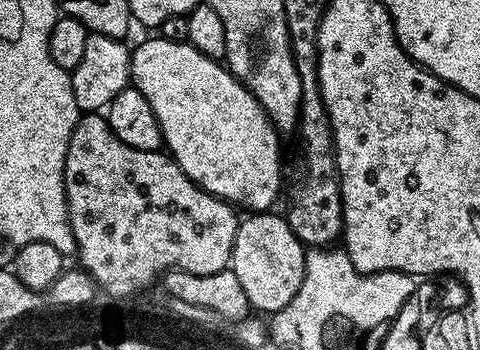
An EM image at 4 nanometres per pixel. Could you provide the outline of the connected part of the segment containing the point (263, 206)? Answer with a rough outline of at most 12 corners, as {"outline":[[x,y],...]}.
{"outline":[[156,34],[130,55],[167,155],[252,214],[282,136],[221,61]]}

